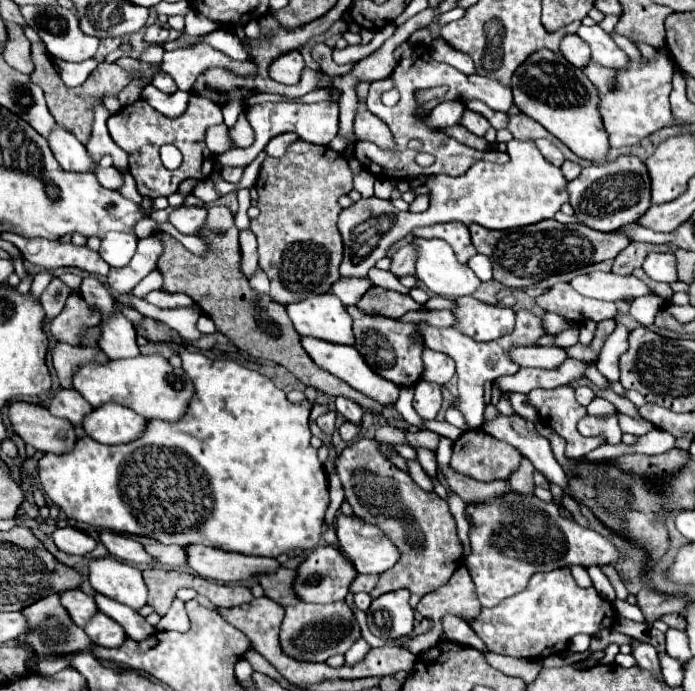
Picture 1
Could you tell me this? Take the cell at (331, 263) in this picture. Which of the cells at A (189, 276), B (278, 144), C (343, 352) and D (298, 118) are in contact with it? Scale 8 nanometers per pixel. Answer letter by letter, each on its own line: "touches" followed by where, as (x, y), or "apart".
A: touches (276, 301)
B: touches (286, 150)
C: apart
D: touches (314, 143)

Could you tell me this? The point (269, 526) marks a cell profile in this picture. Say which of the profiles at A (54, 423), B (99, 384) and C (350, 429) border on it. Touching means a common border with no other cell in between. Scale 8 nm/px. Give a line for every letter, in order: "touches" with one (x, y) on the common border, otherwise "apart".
A: touches (62, 453)
B: touches (188, 404)
C: apart

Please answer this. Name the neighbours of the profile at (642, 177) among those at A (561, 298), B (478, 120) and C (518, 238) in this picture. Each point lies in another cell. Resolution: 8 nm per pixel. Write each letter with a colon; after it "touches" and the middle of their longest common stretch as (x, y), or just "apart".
A: apart
B: apart
C: touches (595, 229)

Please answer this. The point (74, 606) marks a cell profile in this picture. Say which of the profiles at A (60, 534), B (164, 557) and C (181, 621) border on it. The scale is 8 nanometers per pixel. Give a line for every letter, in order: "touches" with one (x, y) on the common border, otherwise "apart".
A: apart
B: apart
C: apart

